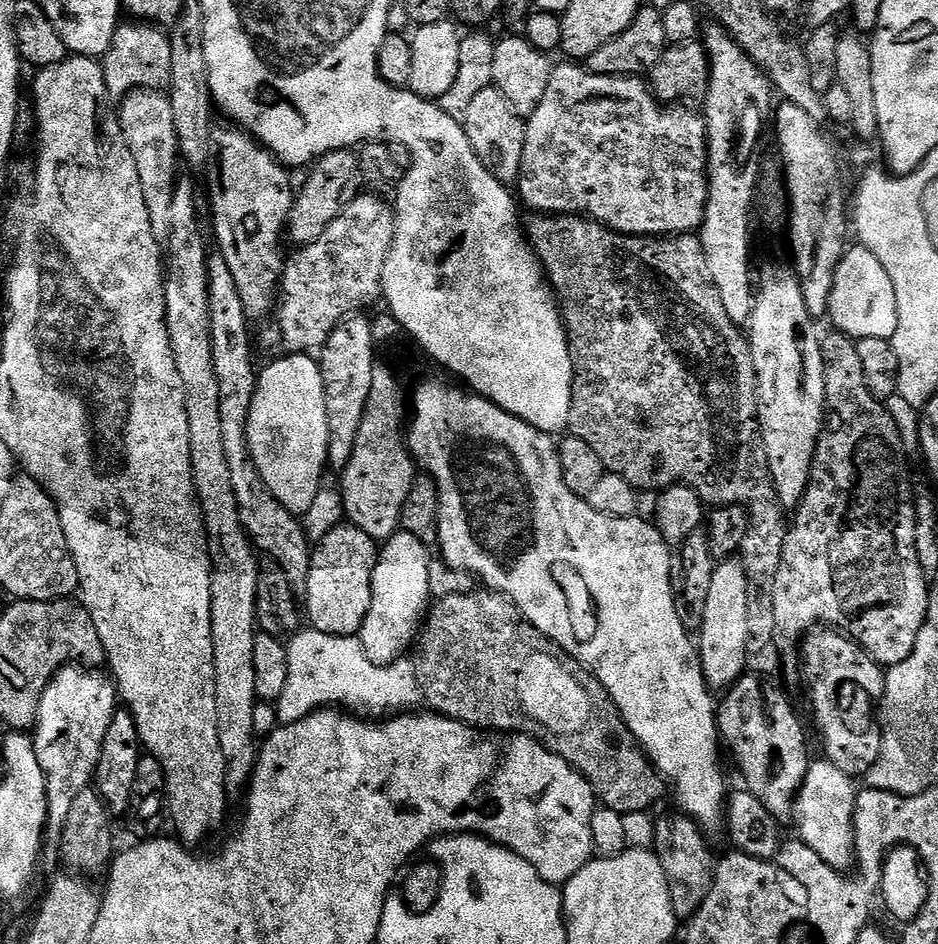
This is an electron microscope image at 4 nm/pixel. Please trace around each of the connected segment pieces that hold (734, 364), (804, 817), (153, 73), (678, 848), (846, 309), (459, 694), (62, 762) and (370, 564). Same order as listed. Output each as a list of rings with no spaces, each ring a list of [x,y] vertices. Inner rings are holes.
[[[536,214],[526,224],[528,243],[544,267],[544,275],[559,305],[568,332],[568,349],[572,355],[572,401],[570,402],[570,418],[567,431],[573,436],[582,438],[602,458],[605,469],[613,476],[626,478],[633,488],[656,488],[663,490],[674,484],[684,484],[693,488],[705,505],[735,506],[743,508],[748,514],[748,529],[742,542],[738,556],[744,565],[750,584],[756,593],[750,606],[750,638],[751,647],[764,648],[776,639],[774,626],[774,582],[782,562],[784,539],[788,536],[789,525],[786,523],[786,510],[780,505],[772,475],[768,469],[768,459],[764,442],[760,439],[760,421],[756,411],[756,371],[752,348],[748,345],[748,337],[726,314],[722,306],[722,298],[718,298],[718,290],[710,278],[710,270],[706,270],[706,254],[702,254],[702,242],[699,235],[683,236],[623,236],[621,232],[613,232],[597,220],[589,220],[579,214]]]
[[[826,758],[813,763],[808,776],[800,788],[796,802],[796,816],[800,820],[799,839],[814,854],[818,854],[820,864],[829,864],[837,872],[847,873],[848,867],[856,860],[856,788],[853,777],[838,770]]]
[[[124,22],[117,27],[102,57],[106,90],[112,98],[123,98],[137,88],[164,90],[170,82],[169,33],[163,27],[147,22],[128,23],[132,24]]]
[[[675,814],[665,824],[656,828],[656,845],[654,851],[664,865],[664,873],[668,885],[672,887],[672,905],[677,917],[687,922],[695,916],[697,910],[706,902],[712,889],[712,881],[718,863],[717,857],[712,857],[712,848],[708,845],[705,829],[695,820]]]
[[[875,262],[848,263],[838,265],[834,274],[827,311],[827,315],[832,316],[831,327],[837,332],[845,332],[855,341],[862,338],[891,340],[894,330],[898,330],[898,302],[894,298],[894,282],[890,282],[890,274]]]
[[[477,590],[436,600],[423,621],[418,648],[419,644],[420,661],[417,659],[414,667],[423,699],[426,704],[428,700],[427,707],[431,711],[468,724],[471,728],[512,734],[512,716],[516,716],[516,704],[512,704],[512,680],[516,680],[516,672],[520,672],[524,656],[540,644],[539,630],[524,617],[513,600],[491,590]]]
[[[83,666],[61,668],[49,679],[48,689],[40,696],[40,718],[36,721],[34,739],[38,762],[48,777],[46,816],[56,830],[63,829],[74,798],[93,783],[110,722],[118,710],[116,681],[102,673]]]
[[[342,522],[330,530],[312,549],[306,620],[322,634],[356,636],[364,629],[372,602],[372,575],[376,569],[377,541],[353,524]]]

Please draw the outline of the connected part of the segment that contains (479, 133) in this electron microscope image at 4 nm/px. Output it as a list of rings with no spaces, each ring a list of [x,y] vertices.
[[[495,86],[474,95],[463,126],[466,138],[470,138],[470,146],[474,146],[474,154],[478,154],[478,162],[482,162],[482,166],[486,166],[486,170],[502,183],[515,185],[520,177],[525,121],[509,106],[504,95]]]

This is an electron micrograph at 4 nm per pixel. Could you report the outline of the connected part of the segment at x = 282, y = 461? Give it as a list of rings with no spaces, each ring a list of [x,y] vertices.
[[[284,354],[268,369],[259,373],[254,402],[248,415],[248,449],[262,474],[262,482],[294,515],[303,517],[314,506],[314,498],[322,487],[324,472],[328,468],[328,439],[330,430],[326,422],[326,394],[322,386],[320,365],[308,354]]]

